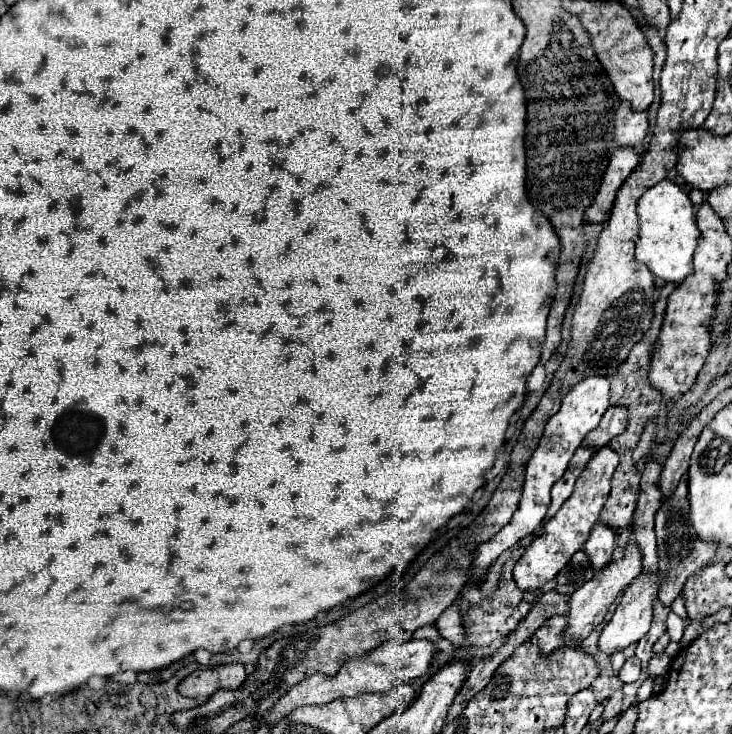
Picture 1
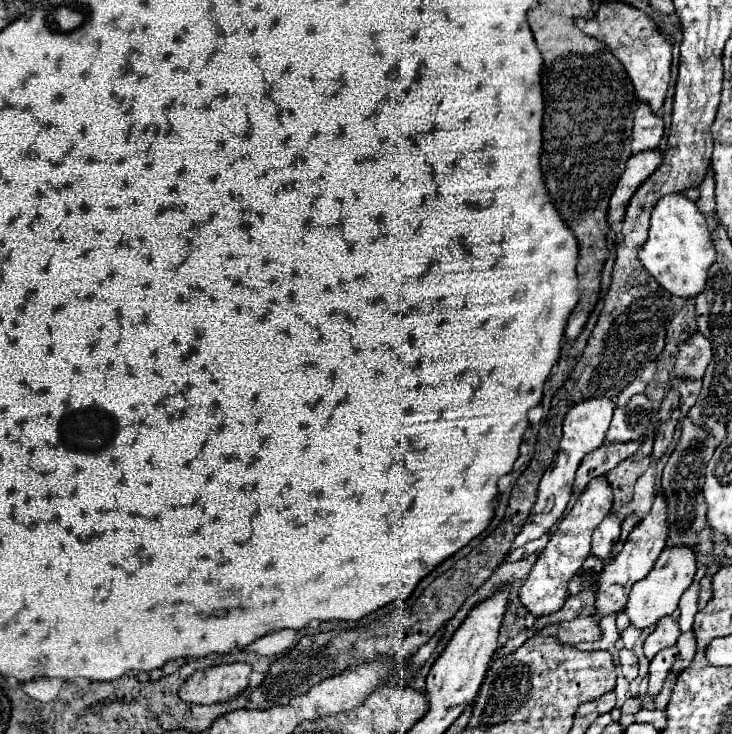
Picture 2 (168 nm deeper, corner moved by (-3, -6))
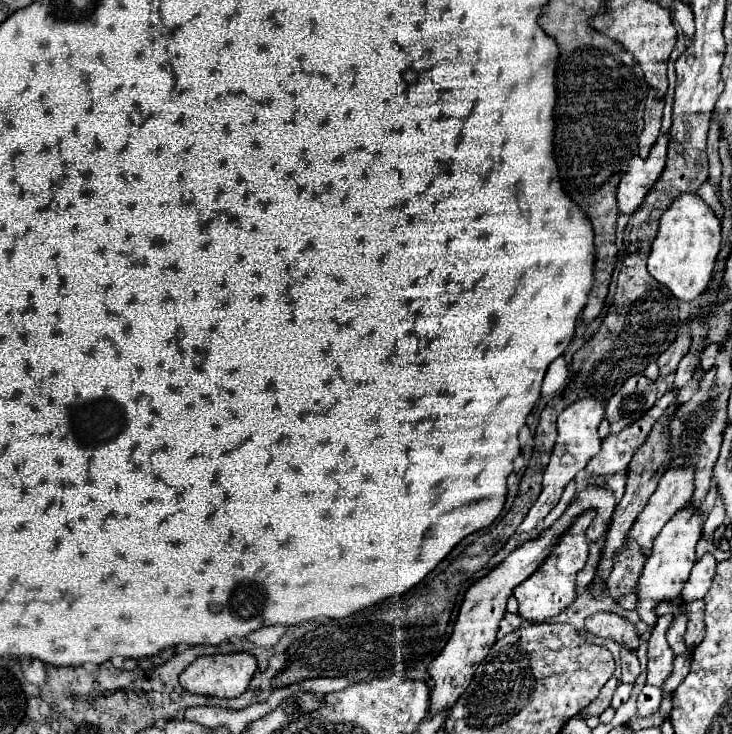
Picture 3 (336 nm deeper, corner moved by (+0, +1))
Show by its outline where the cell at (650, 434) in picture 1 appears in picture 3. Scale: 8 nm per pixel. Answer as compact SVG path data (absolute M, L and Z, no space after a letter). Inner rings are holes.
M683 334L683 336L677 336L677 340L659 356L657 364L659 364L659 378L665 378L669 374L673 374L681 362L681 358L687 354L691 346L691 336L689 334Z

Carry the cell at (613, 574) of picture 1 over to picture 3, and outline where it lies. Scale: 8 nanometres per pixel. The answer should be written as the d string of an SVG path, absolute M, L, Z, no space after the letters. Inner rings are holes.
M669 468L651 494L645 510L631 526L629 538L637 540L643 554L649 556L651 544L661 528L681 510L693 494L693 468Z

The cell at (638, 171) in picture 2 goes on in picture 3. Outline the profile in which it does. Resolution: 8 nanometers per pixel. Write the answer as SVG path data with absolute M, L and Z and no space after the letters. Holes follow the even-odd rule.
M661 134L647 158L641 158L639 154L635 154L629 160L629 168L623 174L617 188L619 214L633 214L641 206L641 202L645 200L645 194L649 192L649 188L655 184L661 170L665 168L667 142L669 142L667 136Z

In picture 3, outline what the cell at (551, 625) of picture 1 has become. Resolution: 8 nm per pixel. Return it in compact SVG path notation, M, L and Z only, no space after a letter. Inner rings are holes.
M595 612L589 618L585 618L585 628L589 634L593 636L601 636L601 638L613 638L617 640L621 646L629 648L629 650L637 650L639 644L639 636L637 630L633 626L633 622L613 614L613 612Z

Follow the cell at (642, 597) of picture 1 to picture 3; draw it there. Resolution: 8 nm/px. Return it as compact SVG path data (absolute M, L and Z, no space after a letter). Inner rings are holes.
M683 508L657 534L657 538L653 542L653 550L651 550L649 558L645 560L645 566L641 570L641 576L639 576L637 588L635 588L635 594L637 594L635 612L639 614L639 618L645 624L655 626L655 622L659 618L655 608L659 602L673 602L679 598L679 592L681 592L683 584L687 582L691 568L695 564L695 546L697 546L697 540L701 538L701 532L703 532L703 520L699 516L699 510Z

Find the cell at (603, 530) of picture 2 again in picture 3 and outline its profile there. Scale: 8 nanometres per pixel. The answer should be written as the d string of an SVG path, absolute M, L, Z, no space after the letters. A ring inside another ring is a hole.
M589 486L587 490L583 490L579 494L579 500L575 500L575 502L571 502L568 505L563 515L551 528L543 530L537 538L533 538L533 540L525 542L523 546L519 546L517 550L513 550L497 568L493 568L485 578L477 580L465 592L465 598L463 598L463 604L459 608L459 616L455 620L455 628L451 632L451 638L445 644L445 648L441 650L441 654L437 654L437 658L427 668L429 676L435 682L435 686L431 688L431 706L429 706L429 712L449 712L451 706L461 696L461 692L465 692L465 688L469 686L469 682L475 676L477 666L489 654L491 646L497 640L495 634L497 634L497 628L499 628L499 620L505 614L505 604L507 604L507 598L511 596L513 588L517 584L521 584L525 578L529 578L537 570L537 566L549 556L551 548L557 544L557 540L563 535L563 532L567 531L571 522L583 510L595 508L597 516L595 516L595 520L589 526L589 540L597 542L597 540L601 540L607 534L607 530L611 526L611 516L613 516L615 506L617 506L617 500L615 500L615 496L611 492L607 492L607 490L599 488L599 486Z

